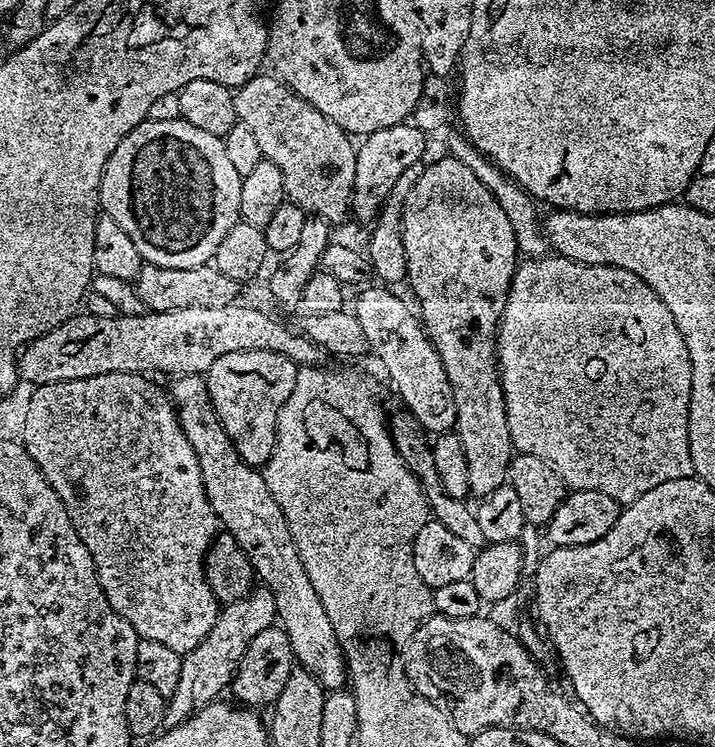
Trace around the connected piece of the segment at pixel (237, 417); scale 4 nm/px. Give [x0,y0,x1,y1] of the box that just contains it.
[206,350,297,466]

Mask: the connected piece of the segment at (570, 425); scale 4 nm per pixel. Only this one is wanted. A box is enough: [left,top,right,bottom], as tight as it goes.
[496,254,694,505]

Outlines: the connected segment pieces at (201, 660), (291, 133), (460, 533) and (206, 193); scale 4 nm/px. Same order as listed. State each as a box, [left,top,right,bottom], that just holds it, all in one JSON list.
[[164,586,277,728],[235,75,357,225],[390,408,486,550],[100,118,242,268]]

